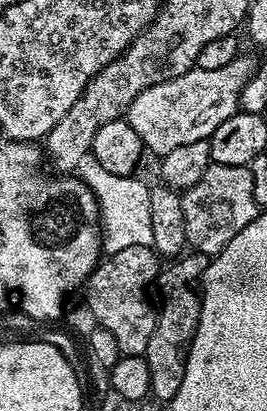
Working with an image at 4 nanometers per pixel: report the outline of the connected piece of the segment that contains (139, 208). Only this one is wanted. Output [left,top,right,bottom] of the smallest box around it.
[77,155,152,253]

